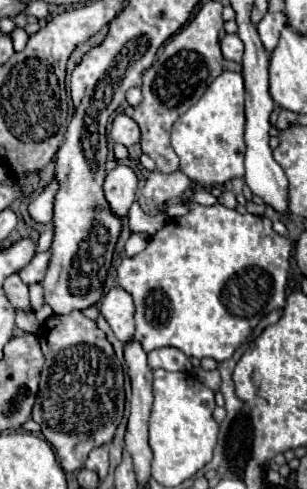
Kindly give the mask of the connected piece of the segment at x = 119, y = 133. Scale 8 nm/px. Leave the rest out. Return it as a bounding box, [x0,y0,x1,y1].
[110,115,140,147]

